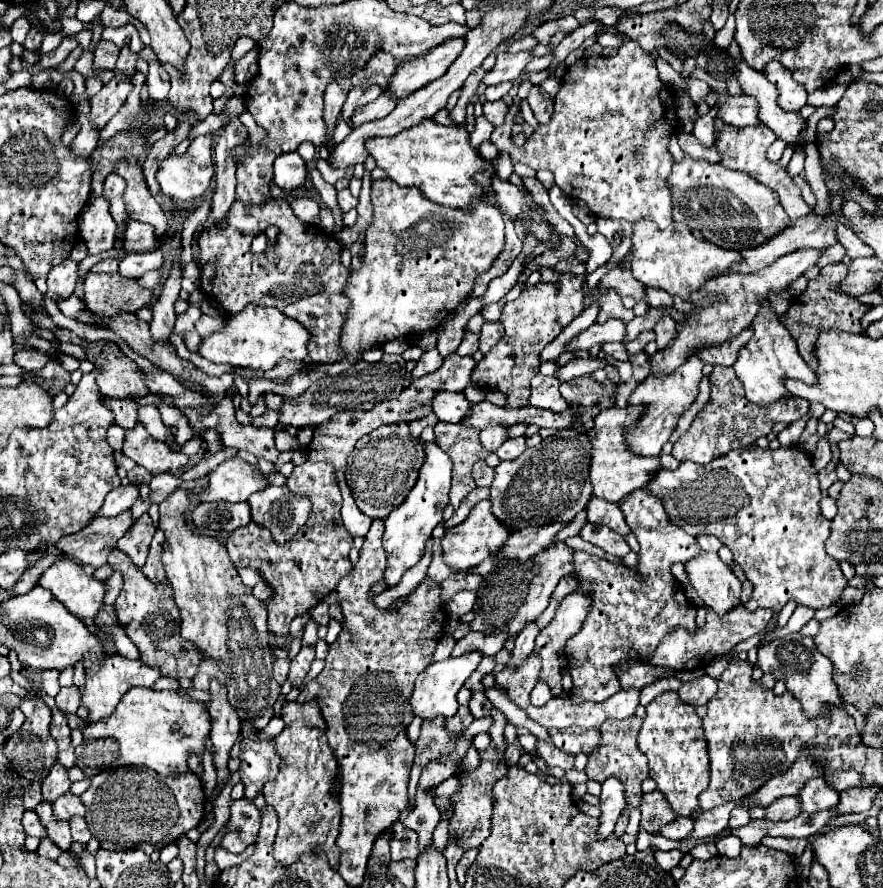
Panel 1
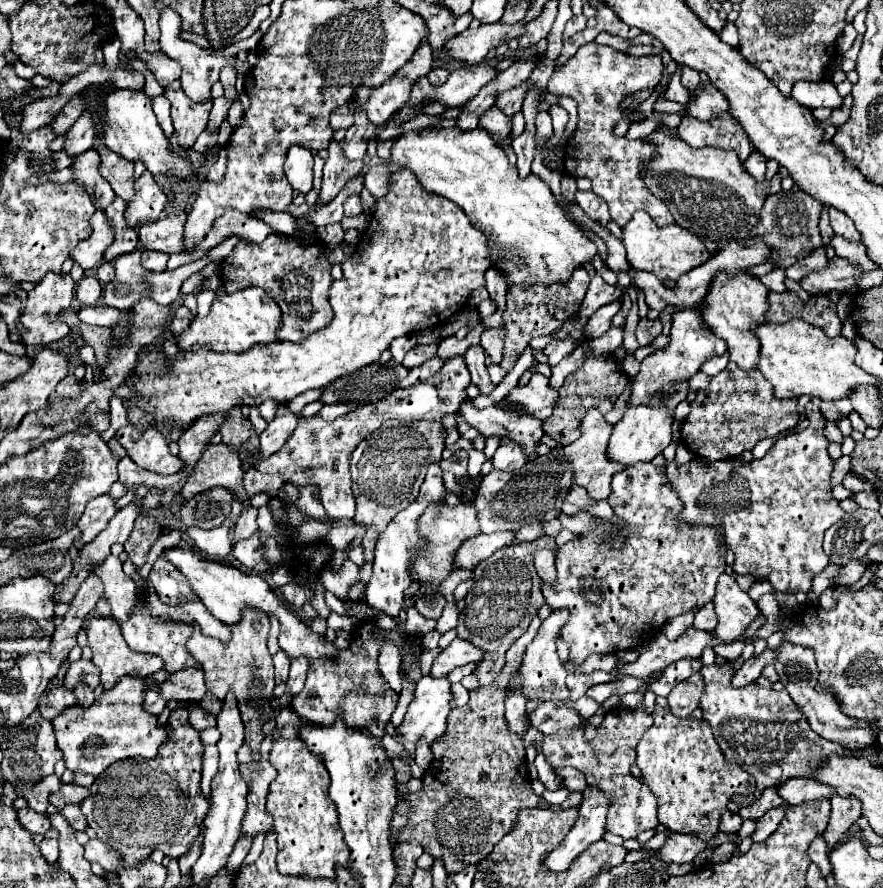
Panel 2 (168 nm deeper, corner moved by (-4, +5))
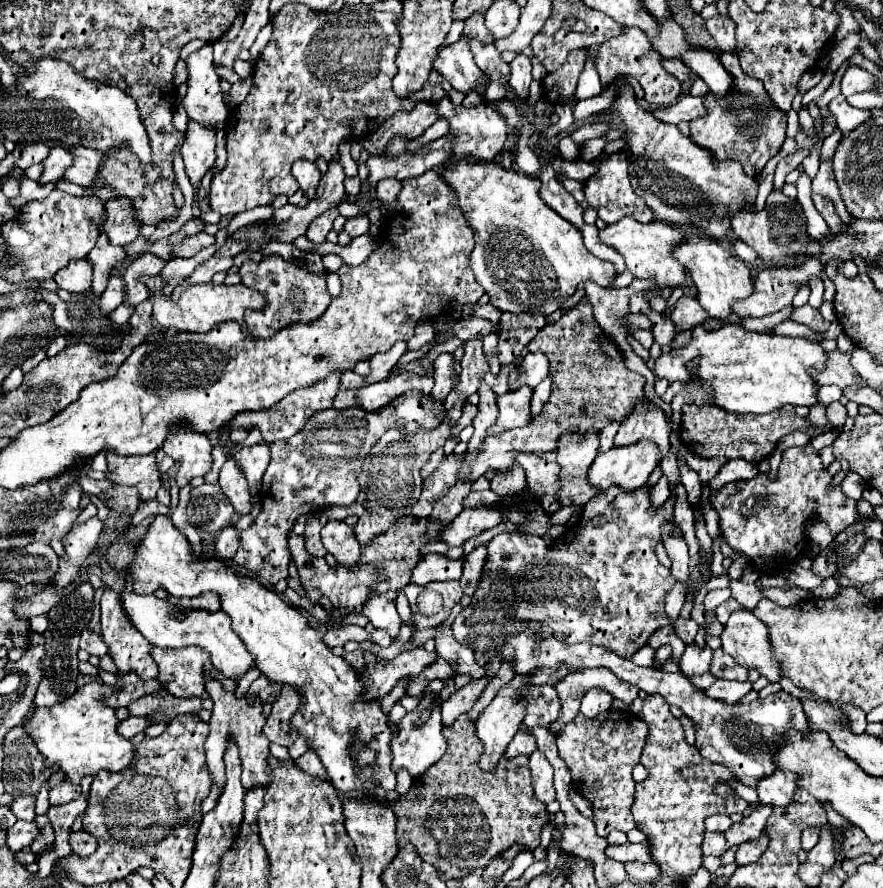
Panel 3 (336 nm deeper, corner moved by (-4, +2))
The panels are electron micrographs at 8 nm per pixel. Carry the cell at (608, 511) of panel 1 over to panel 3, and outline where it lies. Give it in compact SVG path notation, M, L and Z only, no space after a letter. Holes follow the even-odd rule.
M516 453L516 463L526 471L528 489L542 503L544 511L550 515L560 511L562 505L556 503L556 491L560 491L560 469L556 463L544 461L536 453Z

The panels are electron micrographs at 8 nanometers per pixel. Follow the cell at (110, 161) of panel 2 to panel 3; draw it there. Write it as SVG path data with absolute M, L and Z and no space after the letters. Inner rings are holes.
M72 147L76 159L74 165L68 167L68 171L64 173L66 181L72 181L76 185L86 185L90 187L90 183L94 183L96 179L96 171L100 171L100 163L106 159L104 153L100 151L92 151L86 147Z

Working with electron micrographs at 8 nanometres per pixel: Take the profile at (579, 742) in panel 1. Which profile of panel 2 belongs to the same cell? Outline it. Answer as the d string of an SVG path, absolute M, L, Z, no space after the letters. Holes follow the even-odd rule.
M550 700L550 702L540 702L530 712L530 724L544 734L564 736L574 726L582 724L582 718L572 708L568 708L564 702Z

